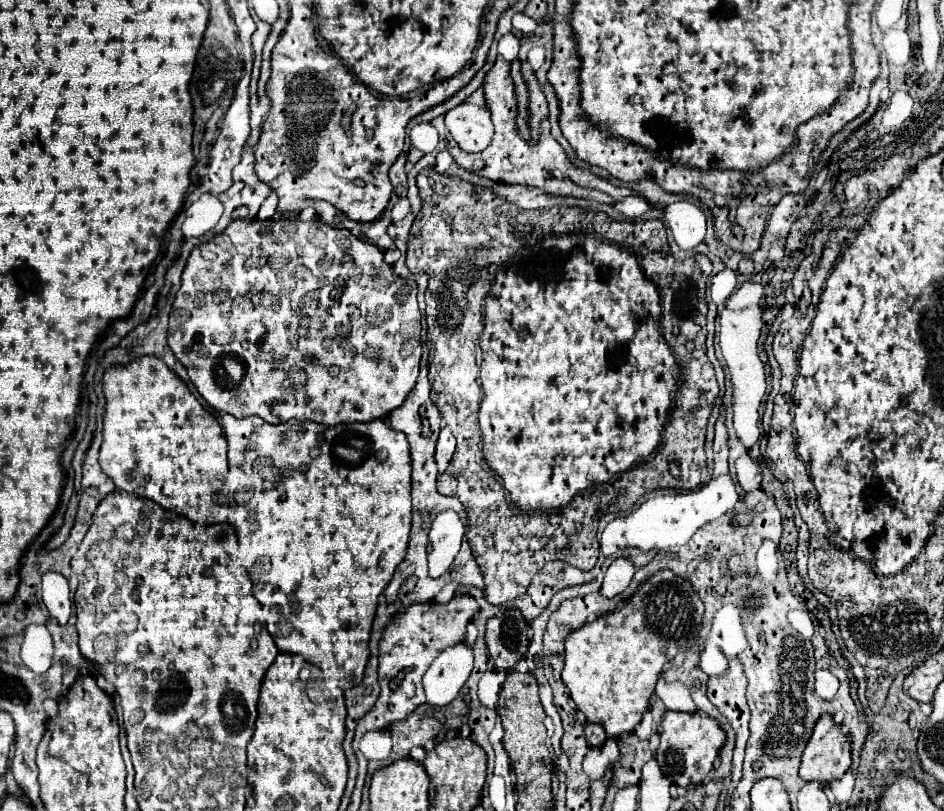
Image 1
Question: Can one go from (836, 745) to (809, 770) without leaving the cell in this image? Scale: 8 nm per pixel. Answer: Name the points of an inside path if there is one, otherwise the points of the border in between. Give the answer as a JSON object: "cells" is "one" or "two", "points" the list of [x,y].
{"cells":"one","points":[[826,751]]}

